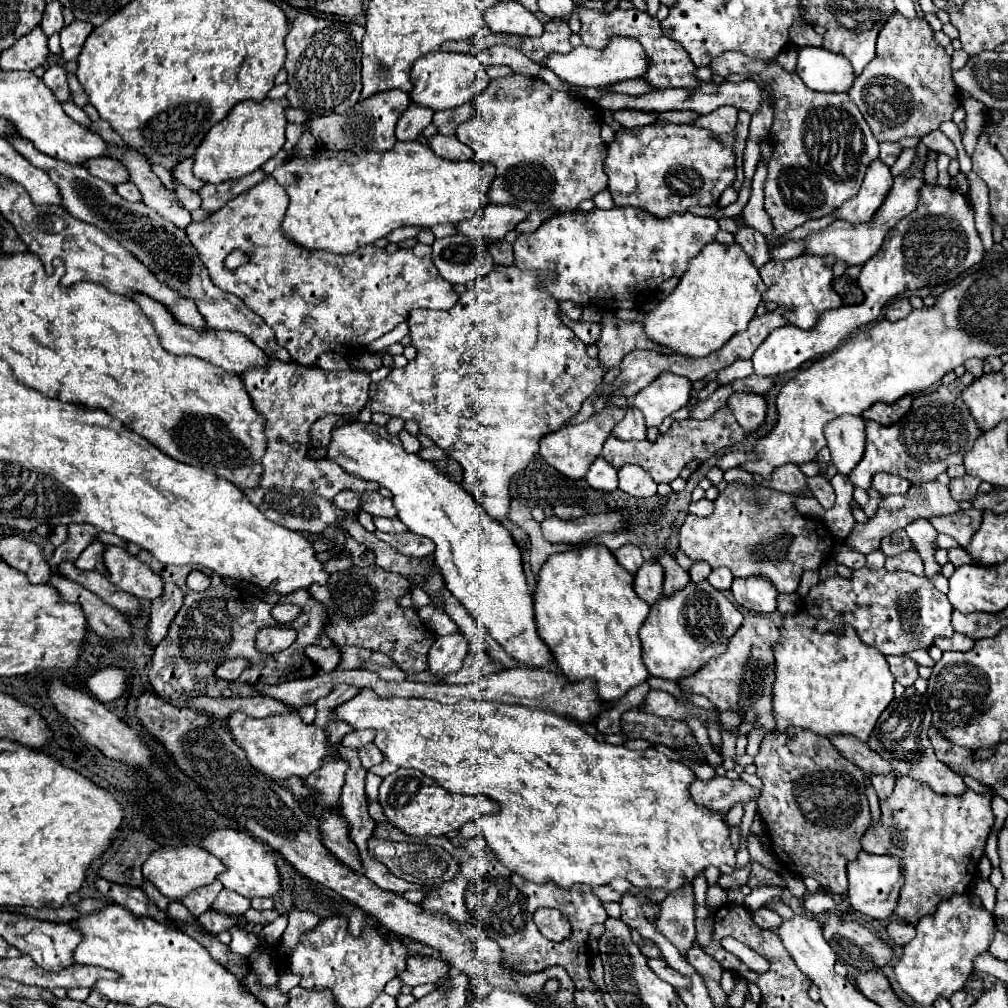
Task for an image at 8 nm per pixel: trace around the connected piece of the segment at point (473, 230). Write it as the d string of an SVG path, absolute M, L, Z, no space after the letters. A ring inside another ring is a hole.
M490 204L480 216L460 222L456 224L456 228L458 228L458 234L464 234L476 240L496 242L496 240L502 240L510 230L514 230L524 218L526 218L526 212L520 208Z

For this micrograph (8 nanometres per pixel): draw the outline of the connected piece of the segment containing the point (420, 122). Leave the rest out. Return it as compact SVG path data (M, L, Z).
M410 104L408 110L398 118L396 124L396 138L398 140L416 140L422 130L432 122L432 110L418 106L418 104Z

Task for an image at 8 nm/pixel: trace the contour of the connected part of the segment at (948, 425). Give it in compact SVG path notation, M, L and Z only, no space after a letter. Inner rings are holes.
M964 374L956 378L950 386L940 384L934 392L916 396L912 408L894 424L882 426L878 422L866 422L866 452L860 464L850 472L850 480L854 486L864 490L870 488L870 480L876 472L898 474L908 478L908 482L930 482L936 480L938 474L946 472L952 464L962 464L964 454L978 440L982 430L972 418L968 406L962 400L962 390L974 382L972 374ZM898 468L898 470L886 470Z

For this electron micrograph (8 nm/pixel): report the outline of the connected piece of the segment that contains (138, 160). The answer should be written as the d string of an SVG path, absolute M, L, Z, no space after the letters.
M110 146L108 150L112 150L112 158L124 162L128 166L128 170L132 170L132 182L140 190L142 202L146 206L150 206L152 210L156 210L166 220L170 220L174 226L186 230L186 226L192 222L190 212L182 206L182 202L176 198L176 194L170 192L160 182L160 178L152 172L150 162L144 156L140 156L136 150L126 152L126 154L116 146Z

